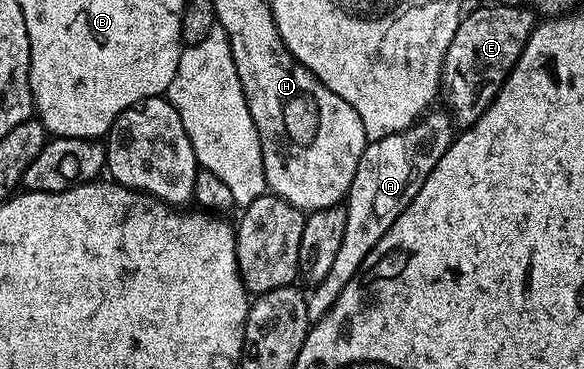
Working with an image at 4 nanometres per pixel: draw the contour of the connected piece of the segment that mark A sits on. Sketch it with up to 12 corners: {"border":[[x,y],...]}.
{"border":[[446,111],[368,142],[345,234],[310,289],[320,320],[457,135]]}

